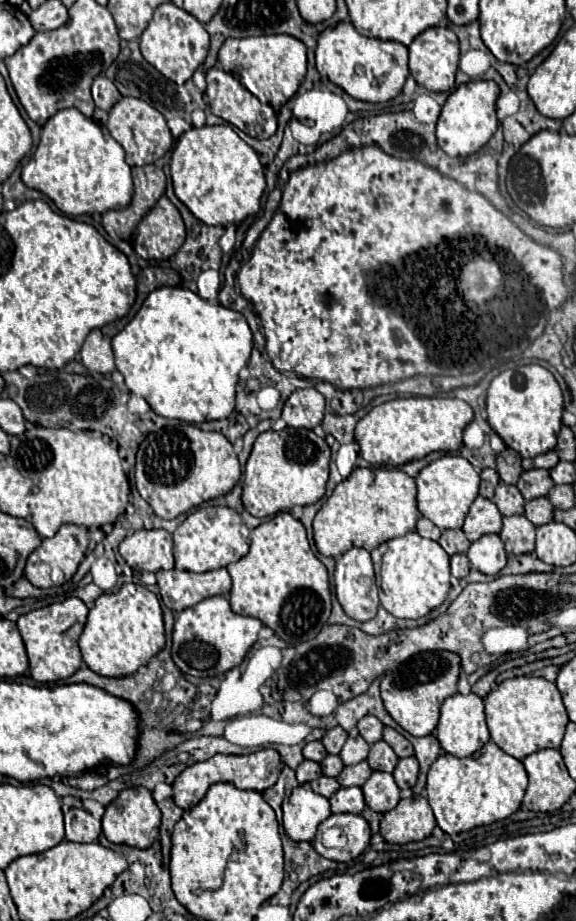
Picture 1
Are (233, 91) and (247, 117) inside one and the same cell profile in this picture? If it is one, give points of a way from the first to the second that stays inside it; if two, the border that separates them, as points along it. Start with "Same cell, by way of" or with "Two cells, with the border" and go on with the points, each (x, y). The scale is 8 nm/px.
Same cell, by way of (234, 108)

